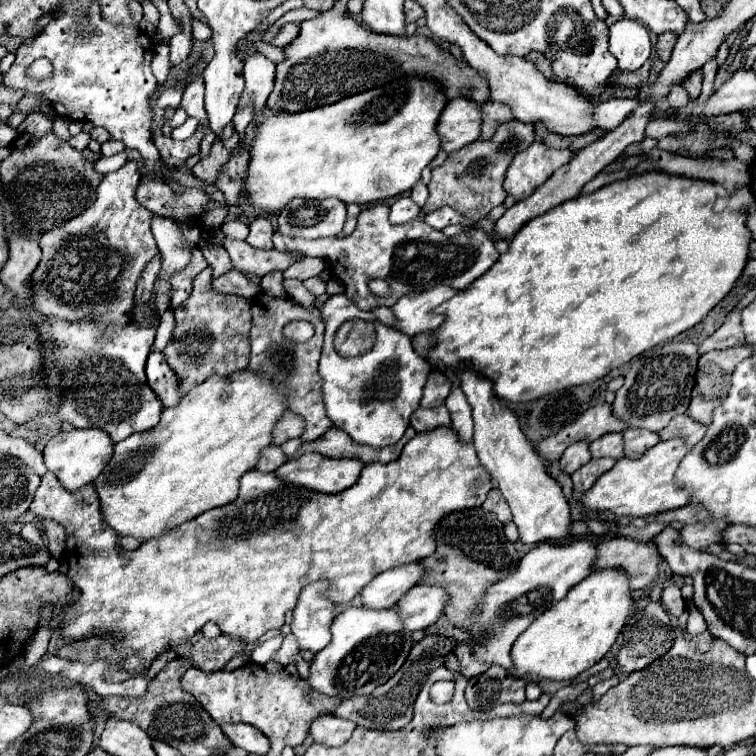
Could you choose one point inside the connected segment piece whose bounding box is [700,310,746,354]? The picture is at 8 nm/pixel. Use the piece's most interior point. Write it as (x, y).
(730, 334)

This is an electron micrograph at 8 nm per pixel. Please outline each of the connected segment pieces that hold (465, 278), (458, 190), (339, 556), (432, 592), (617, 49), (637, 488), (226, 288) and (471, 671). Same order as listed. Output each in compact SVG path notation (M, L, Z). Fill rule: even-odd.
M374 204L370 208L364 208L358 214L356 230L350 236L306 240L306 238L282 236L276 232L274 248L282 252L300 250L306 256L330 258L334 278L338 278L344 284L344 294L360 310L366 310L366 312L372 312L374 308L380 308L380 306L392 308L404 294L422 292L436 284L448 284L450 288L464 290L468 288L468 284L472 284L482 274L486 274L498 260L492 234L472 228L472 230L460 232L454 238L448 238L442 232L432 230L422 220L414 220L412 224L392 226L388 222L388 206L384 204ZM374 278L384 278L392 286L392 294L388 298L376 298L374 294L370 294L368 282Z
M512 120L502 124L490 140L478 140L464 146L458 152L452 152L442 166L432 168L432 180L428 184L430 196L422 206L422 212L428 214L442 206L450 206L456 212L460 212L464 218L472 222L480 222L492 208L504 202L506 192L502 188L502 182L506 168L510 166L512 158L520 150L528 148L532 142L534 142L534 126Z
M438 426L430 432L420 432L416 434L412 440L406 442L402 454L398 460L394 462L388 462L388 464L382 464L382 462L370 462L364 466L362 470L362 476L358 478L358 482L352 486L352 488L346 488L344 492L340 494L318 494L318 492L312 492L312 490L304 490L304 488L298 488L298 486L292 486L292 484L284 484L282 480L276 478L276 474L264 474L260 470L252 470L252 472L246 472L244 478L240 480L240 494L238 498L228 504L228 508L216 508L216 510L208 510L204 514L200 514L198 518L194 520L188 520L184 524L178 524L174 528L170 528L168 532L164 532L162 536L158 538L152 538L148 542L142 542L136 550L122 550L116 540L118 540L118 534L106 524L104 516L102 516L102 508L100 508L100 500L98 500L98 494L96 494L96 488L94 484L88 484L84 486L82 490L76 490L76 492L68 492L64 490L64 486L60 484L60 480L52 474L52 472L46 472L42 476L42 482L34 494L34 500L30 504L30 512L38 518L44 518L44 520L54 520L58 524L62 524L66 528L66 538L70 542L72 552L74 556L68 556L66 558L66 564L68 564L68 576L70 580L74 582L76 590L80 592L76 604L72 604L68 610L64 610L62 614L62 620L60 620L60 628L62 628L62 636L64 638L70 638L70 640L78 640L78 638L86 638L86 636L114 636L114 638L120 638L120 646L112 646L112 644L104 644L100 648L100 658L108 660L110 662L110 672L106 674L108 680L112 682L122 682L126 678L130 678L132 674L130 672L124 672L120 668L116 668L116 664L134 654L134 652L140 652L142 658L146 660L146 666L158 656L162 654L164 650L168 650L170 646L178 646L182 642L188 642L198 630L202 630L202 626L206 622L216 622L222 630L222 634L230 636L230 638L242 638L246 642L256 642L260 640L268 630L274 630L274 628L282 628L284 626L284 616L288 610L294 610L296 606L296 600L300 596L300 590L306 586L306 584L312 584L316 580L322 580L322 578L328 578L332 582L332 592L336 596L336 604L346 604L350 602L356 594L360 594L360 590L368 584L368 580L374 580L380 572L384 570L390 570L390 568L396 568L400 564L408 564L408 562L418 562L426 556L432 556L436 552L436 540L434 540L434 528L436 524L446 518L448 514L452 512L460 512L464 508L476 508L476 506L482 506L482 502L486 500L486 494L492 490L492 478L488 476L488 470L480 464L478 456L476 456L476 450L472 446L472 442L462 442L456 434L456 430L452 426Z
M418 584L408 594L404 594L404 600L398 602L398 608L404 626L410 632L416 632L436 624L436 620L444 614L448 602L450 594L442 586Z
M616 20L610 26L610 52L616 56L620 70L638 70L652 52L648 28L638 20Z
M672 438L668 442L652 446L640 458L620 458L612 470L602 474L596 484L588 492L584 492L582 504L594 512L612 510L616 516L632 518L650 518L658 512L690 504L694 500L692 492L682 490L674 480L678 464L688 454L688 450L690 446L686 446L684 438Z
M234 268L218 278L212 278L212 288L218 294L236 294L246 300L254 300L262 292L258 284L254 284L248 276L244 276L242 272L238 272Z
M460 644L458 650L462 650L462 652L458 652L458 656L460 656L460 664L462 664L462 674L464 674L466 678L472 678L472 676L482 674L482 672L488 670L488 664L486 664L486 662L480 662L480 660L470 652L468 646Z

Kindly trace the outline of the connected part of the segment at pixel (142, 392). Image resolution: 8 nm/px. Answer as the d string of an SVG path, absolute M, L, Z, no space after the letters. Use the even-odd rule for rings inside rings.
M44 316L44 322L50 326L52 340L56 342L54 360L64 374L62 406L58 412L64 422L70 422L74 428L100 428L110 436L114 444L128 438L134 432L144 432L160 422L164 406L158 400L158 396L152 392L152 388L148 388L148 382L144 376L144 360L148 358L148 352L152 348L156 328L138 328L130 324L130 328L126 330L122 328L114 334L104 336L92 322L64 324L62 320L48 320L46 316Z

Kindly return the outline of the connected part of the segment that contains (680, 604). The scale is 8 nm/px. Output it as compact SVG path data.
M670 584L670 586L664 588L662 604L664 604L666 612L672 614L672 616L680 616L684 612L684 598L682 598L680 588L676 584Z

